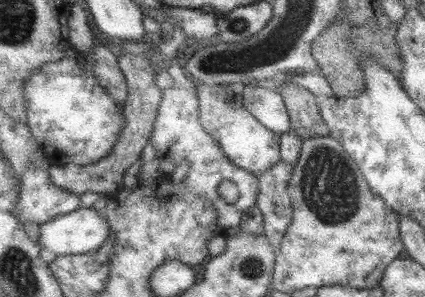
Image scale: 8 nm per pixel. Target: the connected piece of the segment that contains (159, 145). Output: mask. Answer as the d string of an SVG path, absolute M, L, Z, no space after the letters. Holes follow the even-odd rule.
M171 39L167 42L162 41L161 55L155 55L167 62L165 70L173 81L173 86L169 89L163 89L161 105L159 105L159 115L155 117L154 131L150 142L155 149L156 159L160 163L170 160L173 165L179 166L186 160L189 163L189 170L183 182L191 192L207 198L215 205L218 219L220 220L215 227L219 229L220 235L215 237L209 243L210 257L217 257L223 251L227 251L228 238L235 237L242 233L241 219L243 213L258 207L258 199L261 188L259 187L259 178L256 174L239 167L234 160L223 152L221 145L213 136L203 127L200 120L200 98L198 97L197 81L189 76L185 66L179 65L178 56L180 56L179 43L177 39ZM223 181L232 181L240 192L238 201L227 203L219 195L219 185Z

